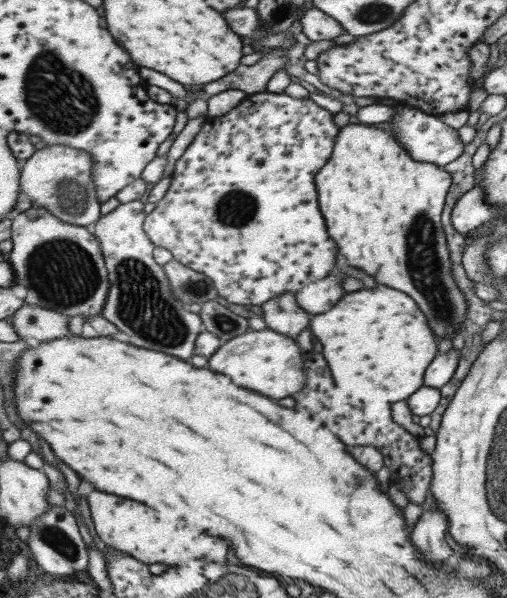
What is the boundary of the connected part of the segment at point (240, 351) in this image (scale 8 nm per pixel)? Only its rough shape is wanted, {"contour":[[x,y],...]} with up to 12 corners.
{"contour":[[270,328],[222,342],[207,368],[272,399],[306,383],[296,341]]}

